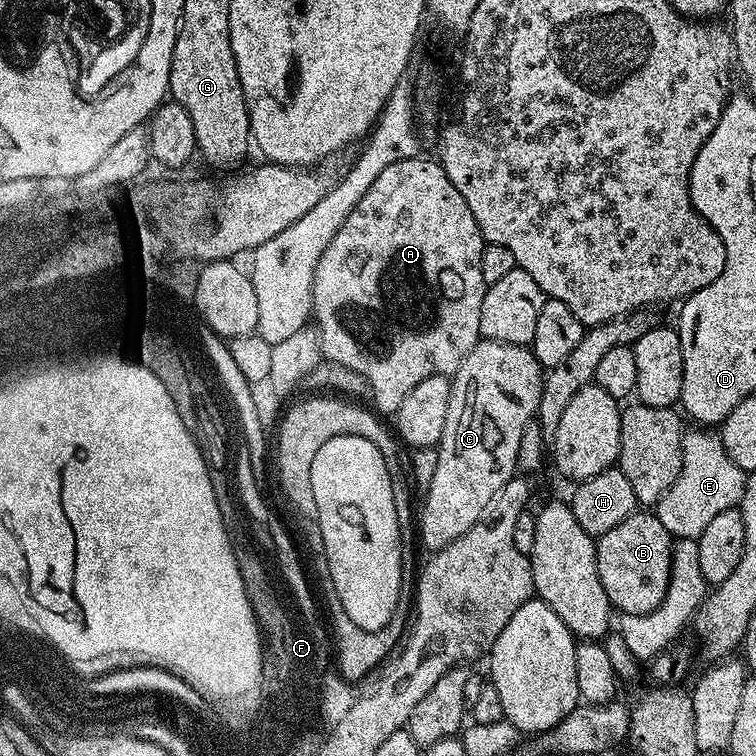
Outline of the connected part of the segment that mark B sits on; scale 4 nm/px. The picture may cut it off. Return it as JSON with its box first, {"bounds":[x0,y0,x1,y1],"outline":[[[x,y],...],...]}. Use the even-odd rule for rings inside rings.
{"bounds":[596,510,674,614],"outline":[[[637,510],[614,530],[596,540],[596,565],[602,590],[617,613],[650,614],[666,596],[672,573],[672,546],[674,537],[662,526],[652,510]]]}

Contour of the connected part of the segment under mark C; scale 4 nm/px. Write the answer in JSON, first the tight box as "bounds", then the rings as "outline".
{"bounds":[420,339,542,550],"outline":[[[481,339],[470,350],[470,354],[466,354],[462,366],[456,371],[456,375],[451,377],[450,406],[446,414],[446,430],[442,430],[442,438],[438,445],[438,466],[434,466],[434,478],[426,486],[425,492],[428,493],[424,496],[424,509],[420,512],[420,540],[428,547],[428,550],[444,548],[450,542],[454,542],[454,538],[466,534],[466,530],[470,530],[470,526],[474,526],[474,522],[478,522],[478,518],[484,513],[489,502],[498,494],[498,490],[502,490],[502,486],[506,486],[506,482],[512,479],[517,471],[516,455],[518,454],[518,442],[522,442],[522,430],[528,425],[529,420],[536,416],[536,407],[540,401],[541,379],[542,369],[540,363],[536,361],[531,347]]]}

